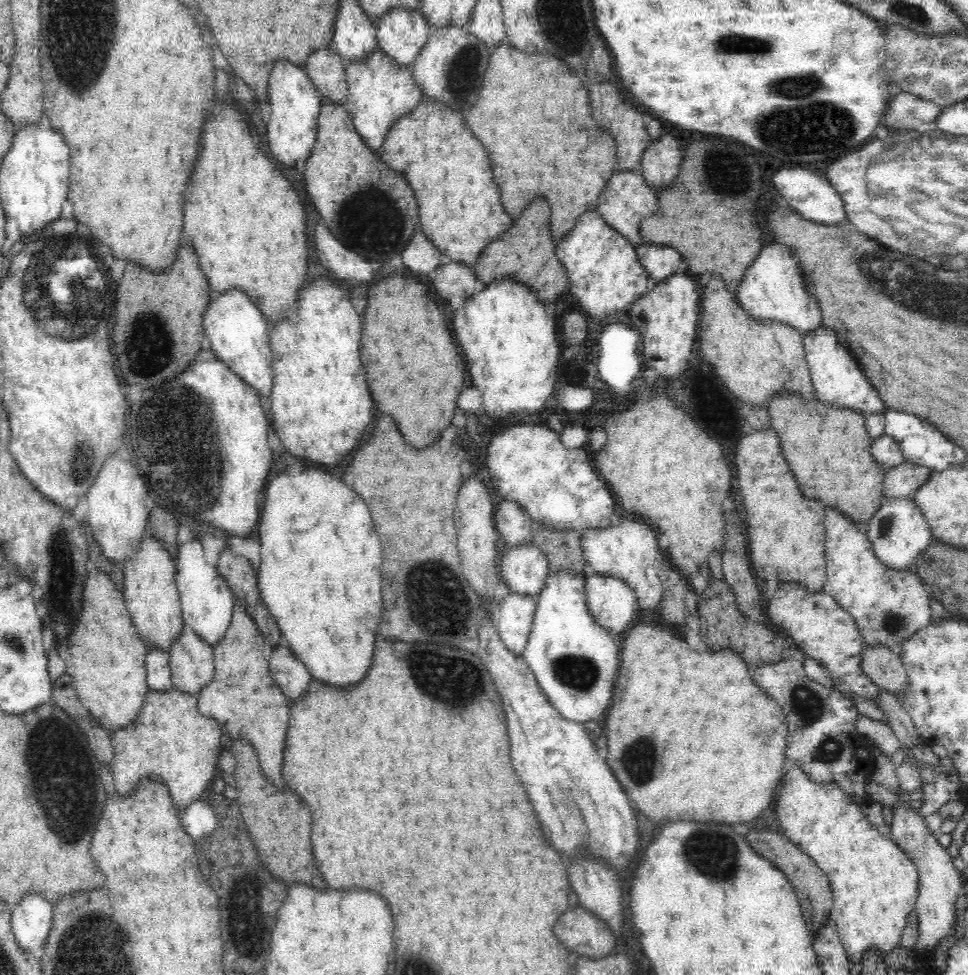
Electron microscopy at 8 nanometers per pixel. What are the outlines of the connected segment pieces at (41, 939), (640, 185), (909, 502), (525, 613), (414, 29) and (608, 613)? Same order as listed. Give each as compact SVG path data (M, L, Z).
M27 894L11 911L11 929L20 951L39 957L53 923L52 904L42 895Z
M615 169L613 175L605 183L604 190L601 191L597 213L609 227L619 231L637 249L643 244L639 233L640 223L649 215L654 214L658 205L656 192L647 185L646 179L640 172Z
M883 499L880 510L873 514L865 533L871 542L876 558L885 567L895 571L915 570L917 558L928 548L932 533L924 521L923 511L912 499Z
M509 592L501 600L500 618L495 624L500 640L512 654L522 655L531 633L536 599Z
M395 7L381 15L375 27L377 46L410 70L432 28L420 10Z
M590 573L585 579L588 613L613 635L622 634L638 614L636 595L627 583Z

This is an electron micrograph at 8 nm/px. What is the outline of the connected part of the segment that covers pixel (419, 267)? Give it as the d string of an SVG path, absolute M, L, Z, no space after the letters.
M420 228L414 236L410 237L406 250L402 252L402 262L406 270L416 276L426 276L432 270L436 270L440 264L440 258L442 258L442 253L426 239Z

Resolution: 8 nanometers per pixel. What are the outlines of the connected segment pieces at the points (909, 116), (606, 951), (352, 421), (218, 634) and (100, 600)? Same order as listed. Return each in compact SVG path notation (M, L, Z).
M894 92L884 110L882 126L888 130L908 128L914 130L920 124L934 122L943 106L920 99L907 92Z
M573 907L560 916L554 928L556 938L579 957L601 959L615 953L615 937L607 923L584 907Z
M326 278L314 280L298 296L298 316L288 322L270 324L273 386L270 404L274 412L273 428L288 454L300 462L316 462L318 466L338 466L360 442L372 420L372 398L360 366L360 334L362 320L354 312L350 296L336 282Z
M196 538L192 542L180 544L174 561L175 581L185 626L190 627L205 643L214 648L225 637L230 626L236 602L233 592L216 567L206 562L203 544Z
M98 570L87 574L81 599L81 614L70 628L69 637L58 648L58 653L66 664L66 672L72 677L82 706L98 721L100 727L111 734L116 728L127 727L140 714L145 694L149 691L145 667L147 650L143 639L139 637L136 627L132 624L124 595L116 590L116 584L112 584L106 574Z

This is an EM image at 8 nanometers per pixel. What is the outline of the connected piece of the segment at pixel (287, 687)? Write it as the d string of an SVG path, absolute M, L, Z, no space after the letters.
M285 643L278 645L268 653L269 673L279 689L283 691L283 695L288 700L302 698L310 682L310 674L304 668L304 664L296 660Z

